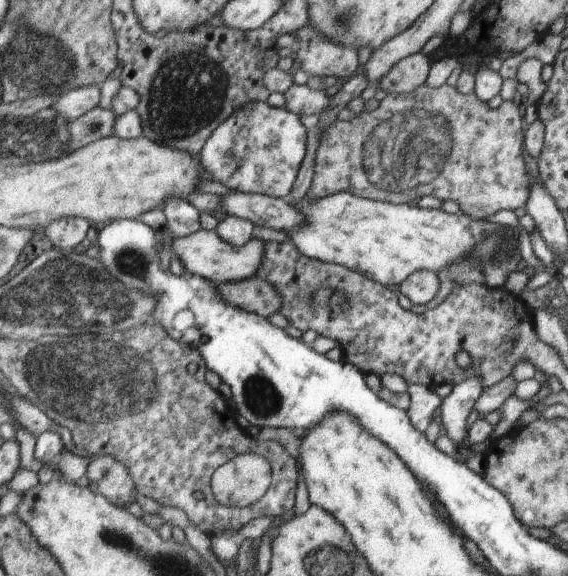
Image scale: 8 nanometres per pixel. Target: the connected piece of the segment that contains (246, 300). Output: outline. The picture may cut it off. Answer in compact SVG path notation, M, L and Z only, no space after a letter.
M258 277L233 283L218 283L216 286L224 301L261 317L279 312L284 302L284 296L281 296L275 286Z

